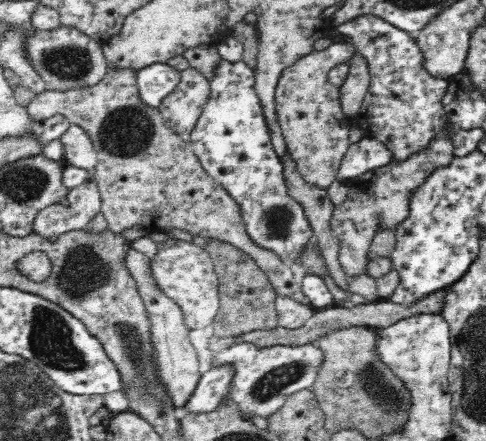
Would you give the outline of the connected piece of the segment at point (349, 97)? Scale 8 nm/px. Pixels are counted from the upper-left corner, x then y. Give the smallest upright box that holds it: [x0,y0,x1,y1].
[340,51,370,119]

